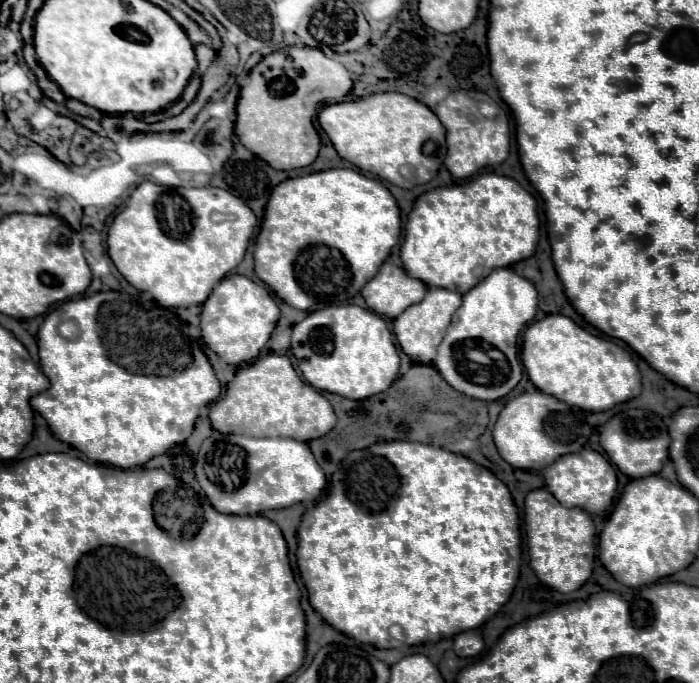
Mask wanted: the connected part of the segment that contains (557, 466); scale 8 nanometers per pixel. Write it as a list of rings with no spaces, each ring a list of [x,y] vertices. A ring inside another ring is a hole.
[[[582,449],[580,453],[570,453],[556,459],[548,469],[542,471],[546,479],[548,491],[564,505],[564,507],[580,507],[586,513],[600,513],[614,503],[616,497],[616,471],[614,467],[594,449]]]

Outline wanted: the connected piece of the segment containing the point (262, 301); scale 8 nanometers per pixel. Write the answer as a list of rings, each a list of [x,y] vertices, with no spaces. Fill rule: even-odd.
[[[244,275],[224,277],[210,297],[206,299],[200,313],[202,339],[224,363],[246,363],[258,357],[260,349],[270,339],[276,323],[280,319],[280,309],[272,295]]]

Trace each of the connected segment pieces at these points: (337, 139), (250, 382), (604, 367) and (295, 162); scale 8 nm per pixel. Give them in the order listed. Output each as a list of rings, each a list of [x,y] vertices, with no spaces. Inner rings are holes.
[[[376,93],[376,95],[356,99],[356,101],[342,101],[342,103],[326,105],[318,115],[318,123],[326,131],[326,135],[330,137],[334,149],[338,151],[342,159],[402,189],[412,189],[416,185],[432,181],[442,161],[446,159],[446,151],[448,151],[446,129],[436,117],[436,113],[424,103],[408,95],[402,95],[402,93]]]
[[[266,355],[236,373],[224,399],[210,405],[210,421],[220,433],[312,441],[324,437],[336,425],[336,415],[330,401],[300,379],[288,357]]]
[[[554,313],[534,321],[524,331],[522,363],[530,381],[544,393],[584,411],[606,411],[618,403],[634,399],[642,391],[638,365],[630,353],[616,343],[588,333],[570,317]]]
[[[292,45],[274,51],[250,71],[250,83],[240,91],[236,135],[246,149],[274,169],[306,167],[320,149],[320,137],[314,127],[316,107],[324,101],[342,101],[350,89],[352,79],[346,67],[326,57],[320,49]]]

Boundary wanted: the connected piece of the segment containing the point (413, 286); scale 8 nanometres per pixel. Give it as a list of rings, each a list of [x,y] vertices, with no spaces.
[[[386,261],[378,275],[368,281],[368,285],[364,285],[362,297],[366,305],[378,315],[396,319],[410,305],[420,303],[426,291],[428,287],[420,279],[410,277],[402,267]]]

